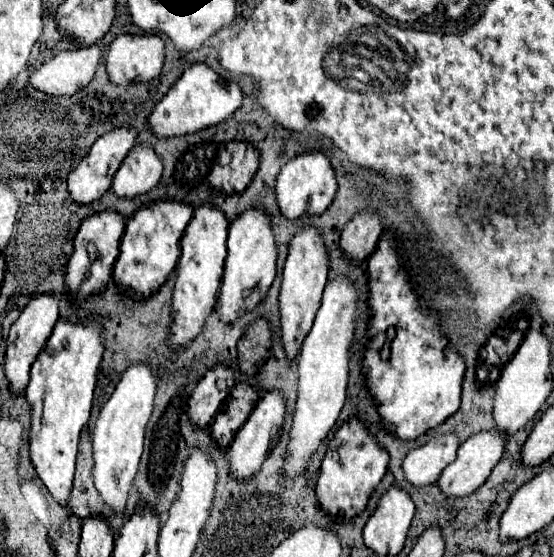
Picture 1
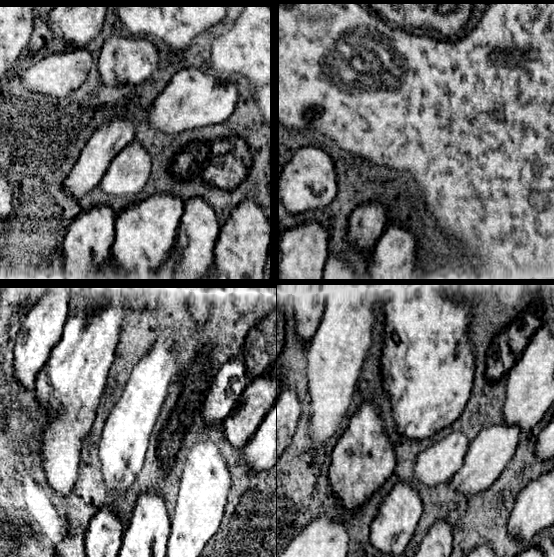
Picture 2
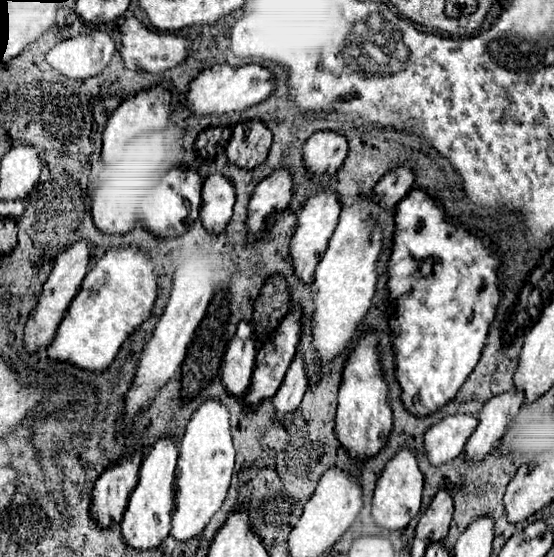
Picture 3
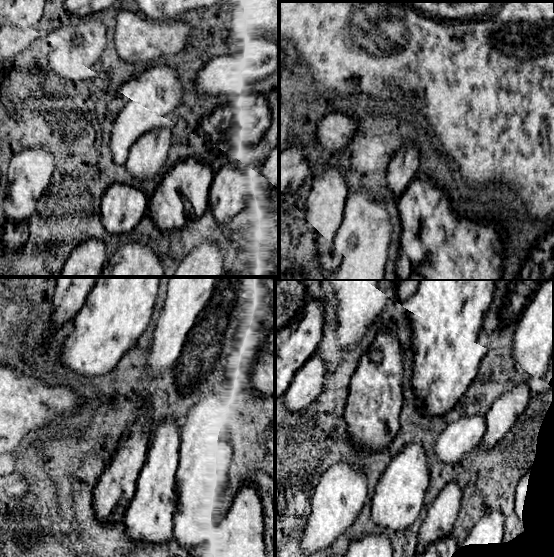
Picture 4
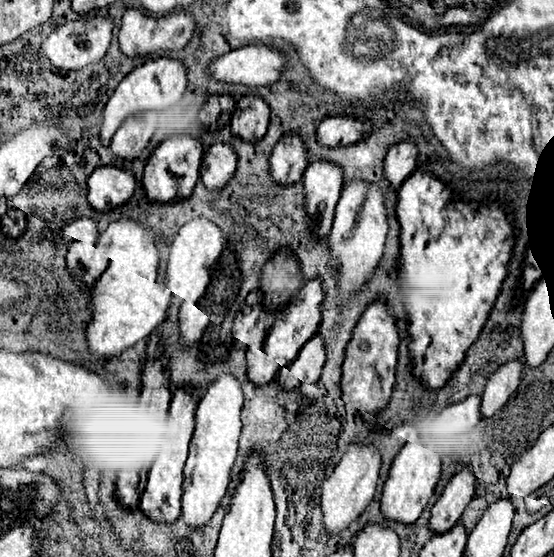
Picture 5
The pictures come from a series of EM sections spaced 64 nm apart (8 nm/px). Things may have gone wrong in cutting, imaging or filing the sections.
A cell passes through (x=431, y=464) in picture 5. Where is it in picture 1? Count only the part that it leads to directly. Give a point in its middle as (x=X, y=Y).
(x=385, y=532)

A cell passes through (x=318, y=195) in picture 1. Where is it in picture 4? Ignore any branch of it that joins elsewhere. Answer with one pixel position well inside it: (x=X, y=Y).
(x=335, y=131)

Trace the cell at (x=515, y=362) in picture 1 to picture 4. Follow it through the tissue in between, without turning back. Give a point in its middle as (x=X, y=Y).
(x=539, y=333)

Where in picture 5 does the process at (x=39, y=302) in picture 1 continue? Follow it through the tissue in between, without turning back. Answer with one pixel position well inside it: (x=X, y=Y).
(x=90, y=257)

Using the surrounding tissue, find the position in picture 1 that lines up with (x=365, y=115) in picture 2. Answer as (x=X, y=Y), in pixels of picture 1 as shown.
(x=369, y=112)

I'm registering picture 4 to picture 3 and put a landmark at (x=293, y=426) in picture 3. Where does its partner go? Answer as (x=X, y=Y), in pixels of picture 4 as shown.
(x=296, y=436)

